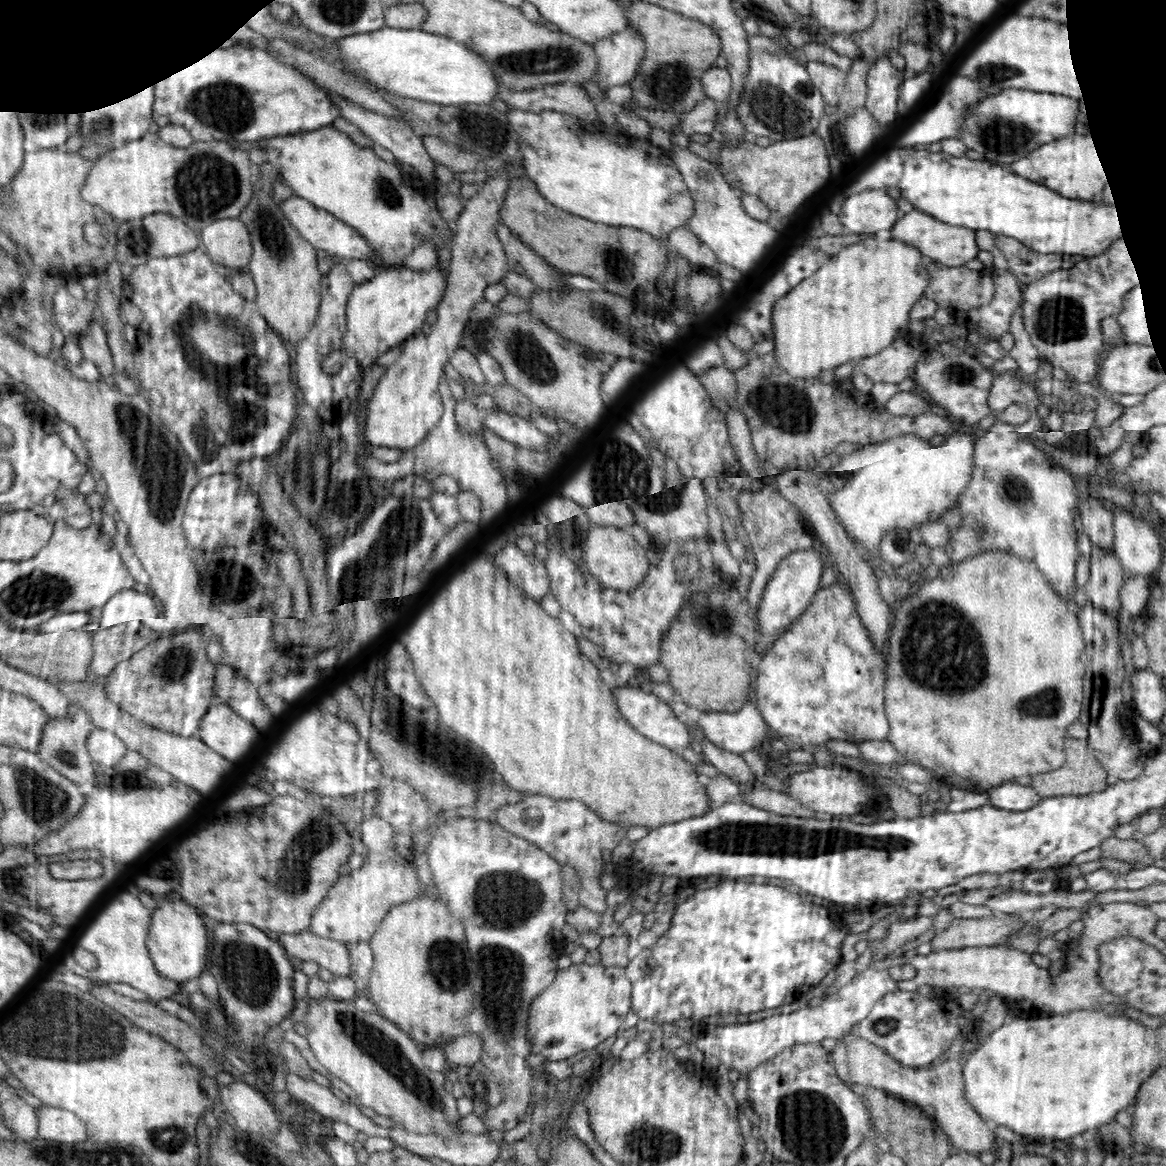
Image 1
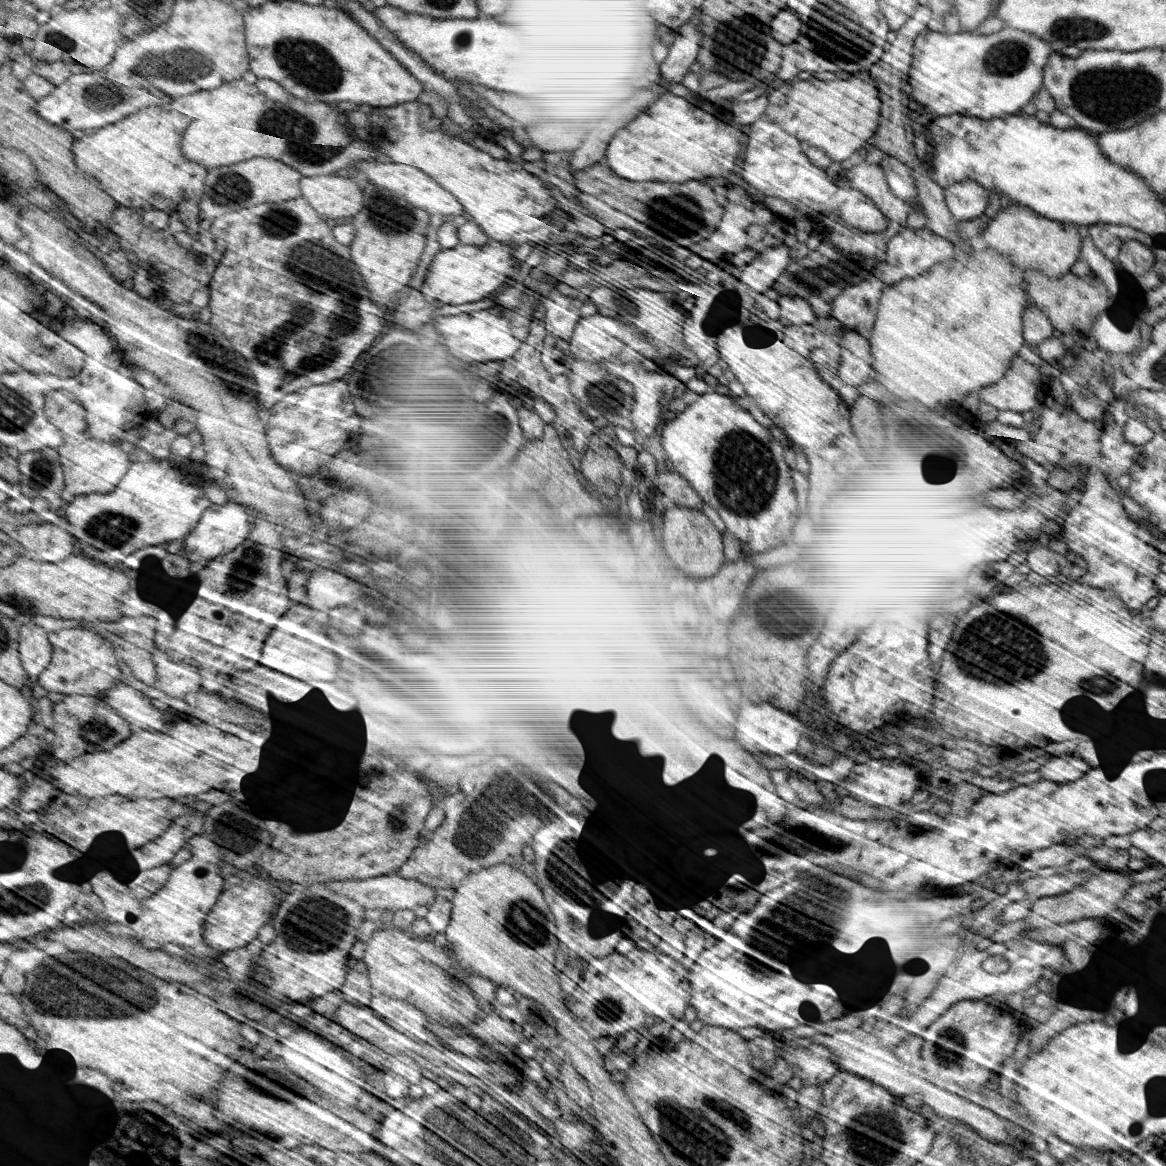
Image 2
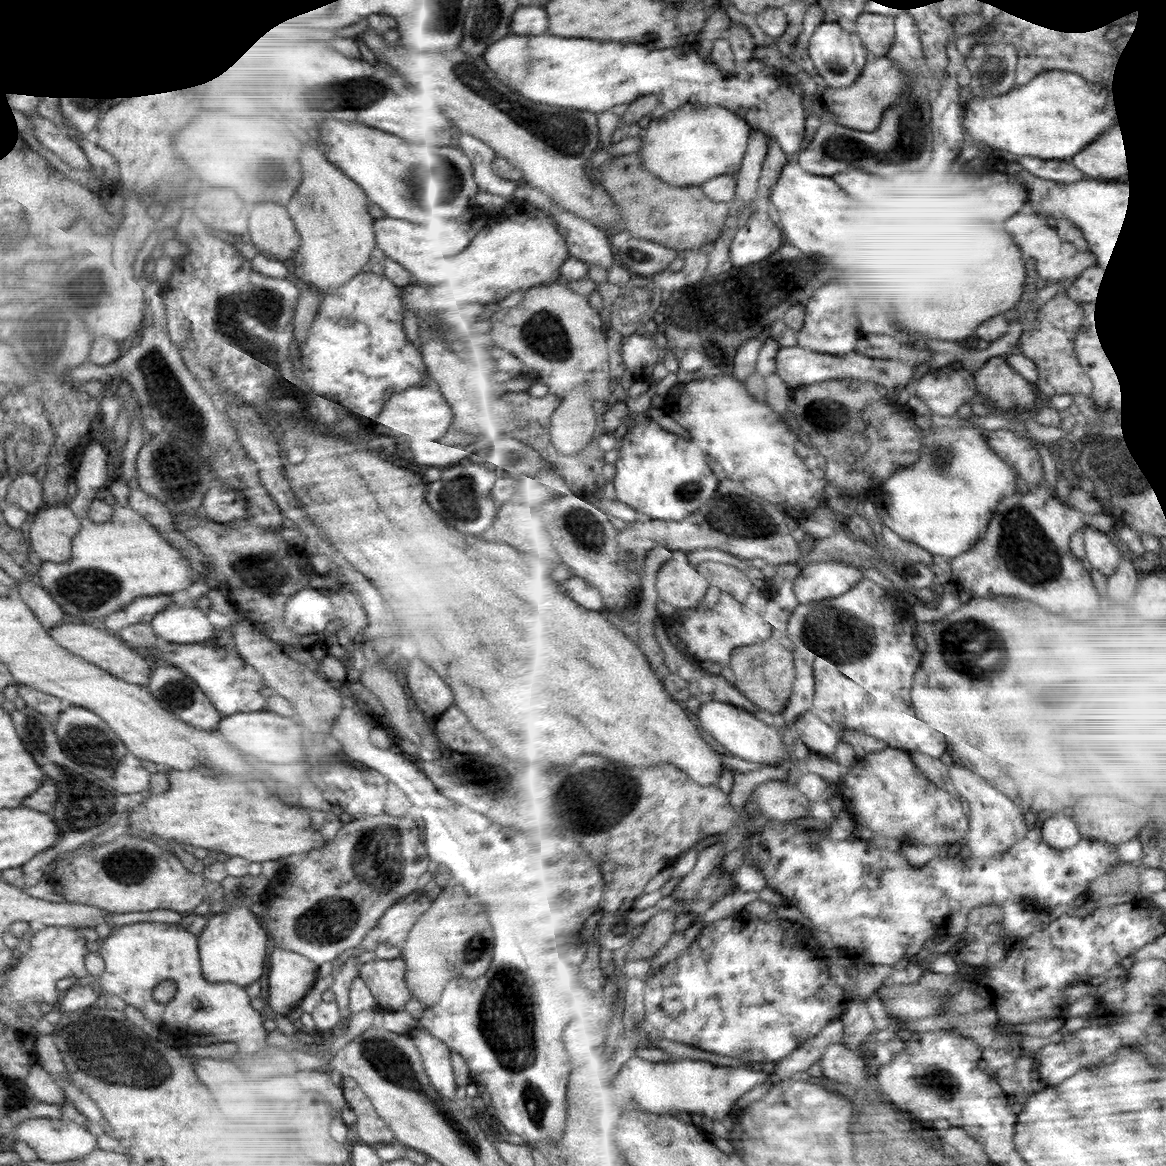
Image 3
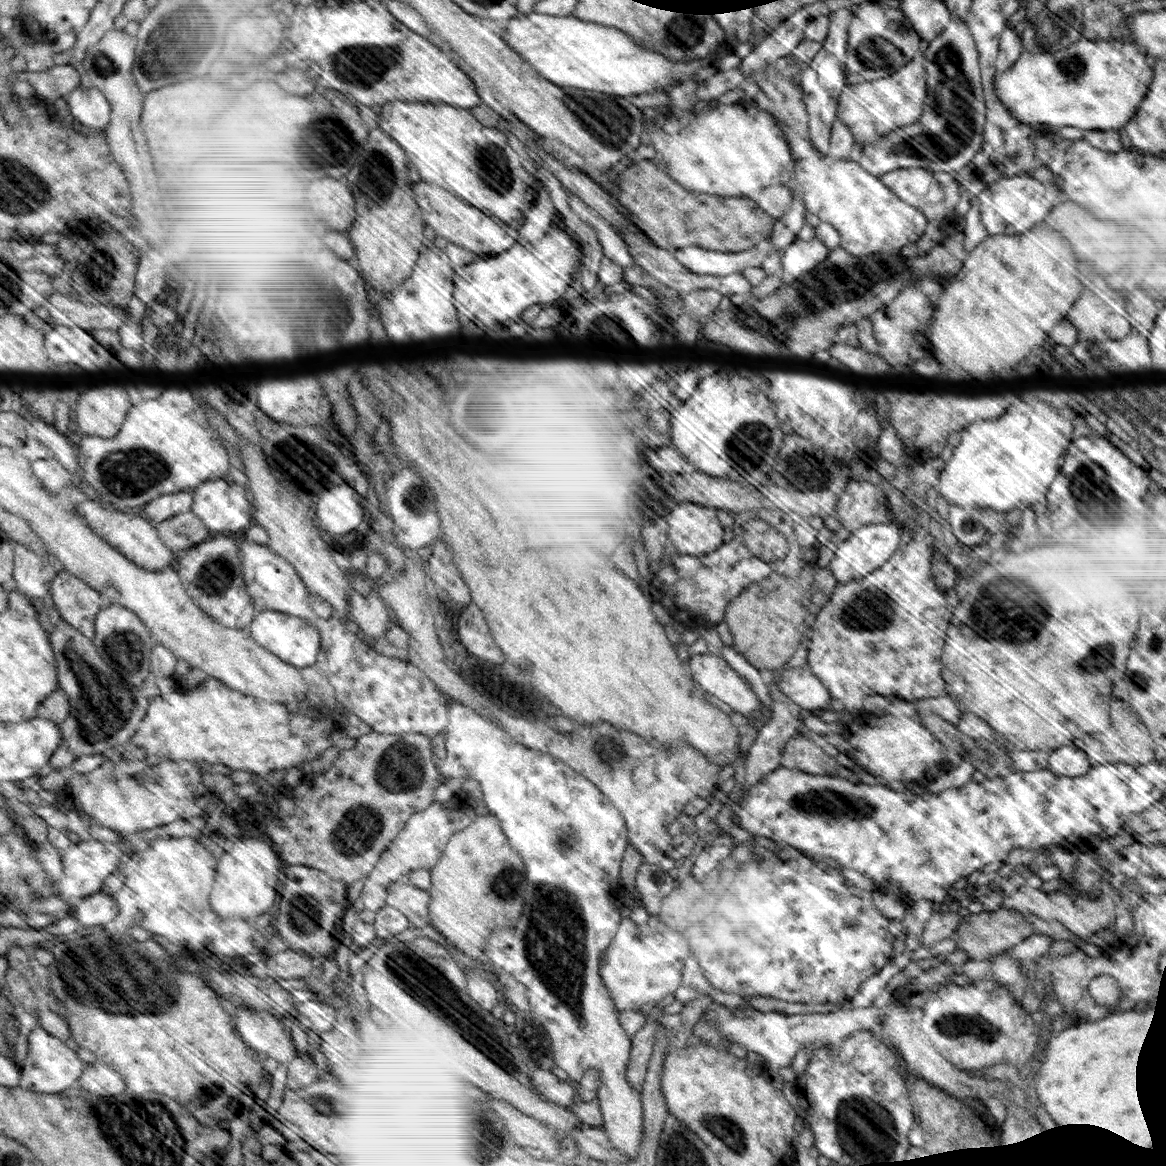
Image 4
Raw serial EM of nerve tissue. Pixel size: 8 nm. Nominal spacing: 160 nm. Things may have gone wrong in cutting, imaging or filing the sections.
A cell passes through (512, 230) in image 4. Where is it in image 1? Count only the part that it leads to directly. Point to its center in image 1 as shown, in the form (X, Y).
(322, 231)

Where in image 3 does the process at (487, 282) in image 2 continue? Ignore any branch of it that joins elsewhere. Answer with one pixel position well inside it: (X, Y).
(515, 252)

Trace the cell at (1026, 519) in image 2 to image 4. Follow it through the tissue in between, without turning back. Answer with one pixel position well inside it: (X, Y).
(1008, 463)

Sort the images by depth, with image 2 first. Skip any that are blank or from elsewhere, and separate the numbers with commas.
2, 1, 4, 3

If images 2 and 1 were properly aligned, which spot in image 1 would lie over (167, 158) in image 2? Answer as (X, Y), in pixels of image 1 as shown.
(60, 218)

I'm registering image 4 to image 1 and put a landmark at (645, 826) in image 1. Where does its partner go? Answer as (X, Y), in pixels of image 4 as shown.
(701, 781)

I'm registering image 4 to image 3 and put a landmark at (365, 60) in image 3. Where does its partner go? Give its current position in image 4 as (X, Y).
(413, 18)

